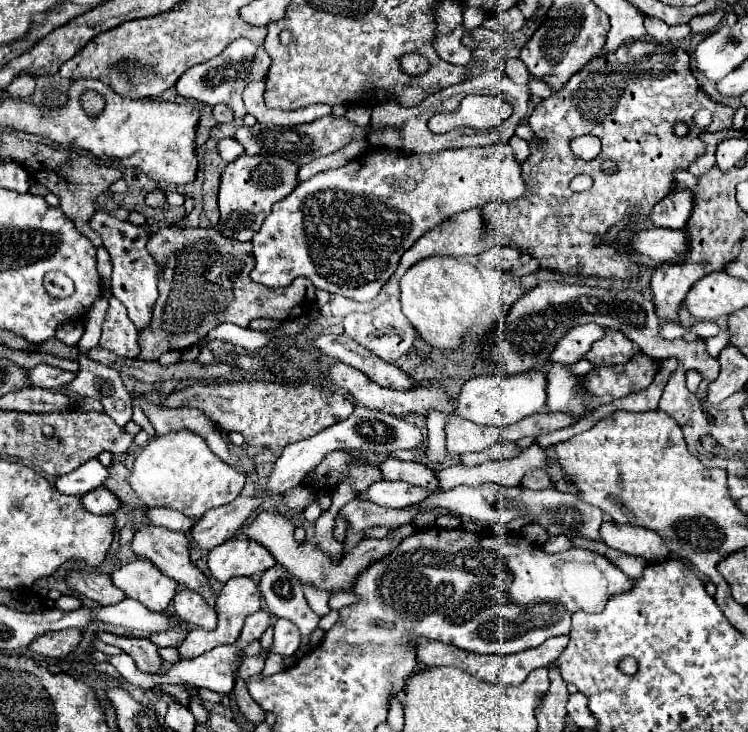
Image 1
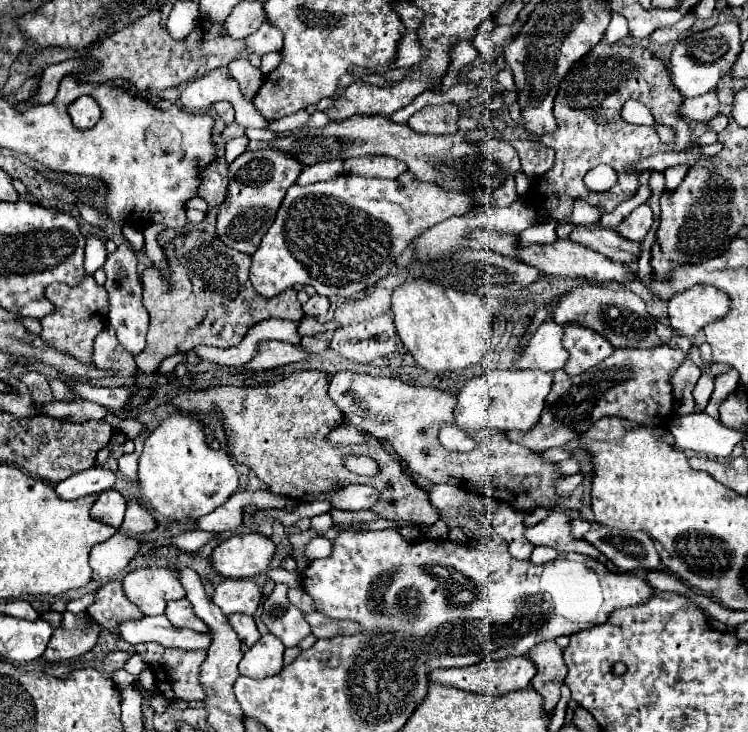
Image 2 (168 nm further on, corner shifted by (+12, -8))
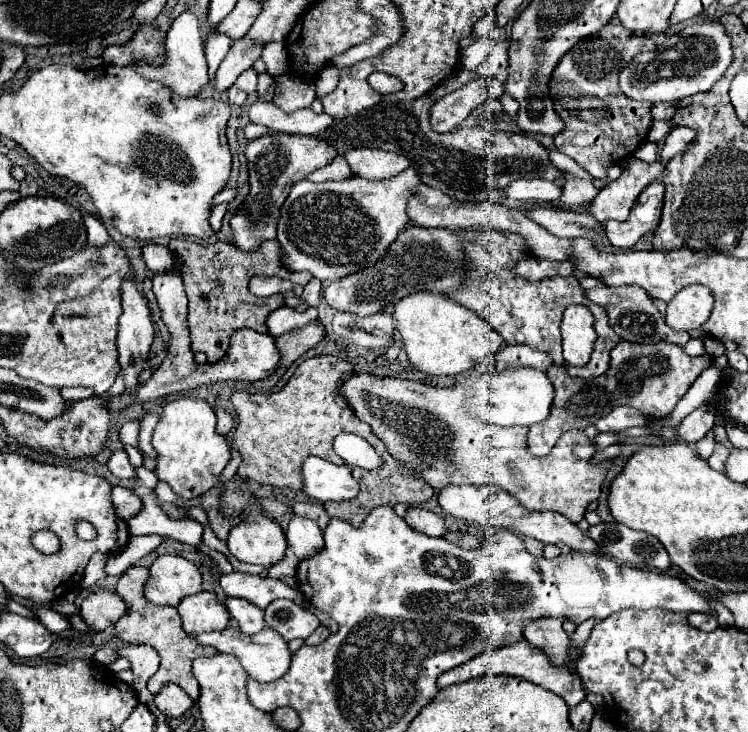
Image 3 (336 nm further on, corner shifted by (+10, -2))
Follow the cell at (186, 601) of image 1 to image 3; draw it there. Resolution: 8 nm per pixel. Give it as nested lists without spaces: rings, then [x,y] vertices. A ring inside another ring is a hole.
[[[200,592],[186,596],[178,606],[184,630],[188,634],[194,632],[214,632],[224,630],[230,622],[228,608],[218,602],[214,592]]]

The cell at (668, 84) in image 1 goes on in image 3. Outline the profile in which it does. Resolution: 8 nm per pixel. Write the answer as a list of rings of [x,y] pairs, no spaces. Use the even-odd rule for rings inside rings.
[[[608,24],[570,48],[554,68],[548,88],[556,114],[564,120],[564,130],[554,136],[554,144],[558,152],[574,158],[586,172],[606,172],[612,164],[634,154],[636,148],[646,142],[652,122],[650,104],[622,96],[618,74],[636,54],[652,48],[650,42],[644,42],[630,30]]]

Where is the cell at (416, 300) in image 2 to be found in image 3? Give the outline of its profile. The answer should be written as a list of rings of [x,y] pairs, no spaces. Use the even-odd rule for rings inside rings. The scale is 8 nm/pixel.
[[[434,292],[410,294],[396,302],[394,318],[408,360],[416,370],[432,376],[450,376],[450,372],[454,374],[454,366],[456,372],[462,374],[480,364],[486,356],[496,354],[504,342],[502,336],[496,334],[486,320],[466,310],[464,306],[456,304],[454,300],[446,298],[444,294],[434,294]],[[420,316],[424,316],[426,328],[418,328]]]

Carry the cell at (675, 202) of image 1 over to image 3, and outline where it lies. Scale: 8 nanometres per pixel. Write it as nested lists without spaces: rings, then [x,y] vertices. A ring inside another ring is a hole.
[[[654,180],[650,182],[638,200],[632,206],[628,222],[618,222],[618,220],[608,220],[604,224],[606,228],[606,238],[614,248],[628,250],[632,248],[646,232],[654,232],[658,228],[658,220],[662,216],[662,196],[664,188],[662,182]]]

